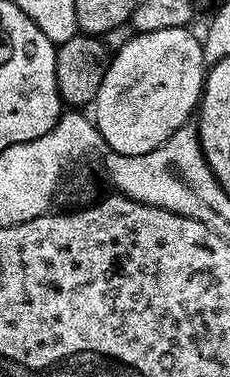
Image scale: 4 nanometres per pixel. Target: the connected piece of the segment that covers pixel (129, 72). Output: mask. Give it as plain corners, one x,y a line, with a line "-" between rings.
188,27
136,33
112,55
93,105
93,123
104,145
125,157
159,149
194,115
206,69
202,41

